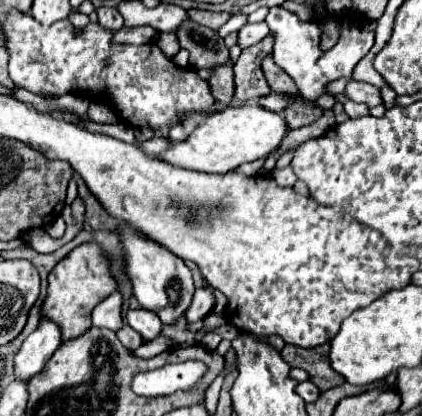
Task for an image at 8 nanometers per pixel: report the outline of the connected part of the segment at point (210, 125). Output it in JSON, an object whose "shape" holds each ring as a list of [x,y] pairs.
{"shape":[[[248,103],[242,107],[226,107],[218,113],[212,113],[202,121],[190,139],[182,143],[174,143],[172,149],[160,155],[166,163],[182,169],[204,171],[204,173],[228,173],[242,163],[256,161],[276,151],[280,141],[290,129],[286,127],[286,119],[274,111],[268,111],[256,103]]]}

